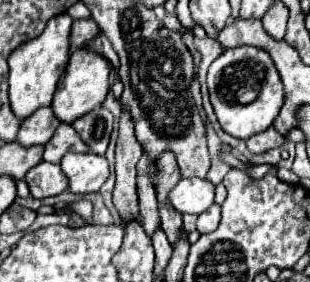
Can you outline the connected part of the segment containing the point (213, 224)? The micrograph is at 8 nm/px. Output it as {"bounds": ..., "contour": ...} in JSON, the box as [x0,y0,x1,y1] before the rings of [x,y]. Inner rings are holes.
{"bounds":[198,204,220,234],"contour":[[[212,204],[206,212],[202,212],[198,216],[198,232],[206,234],[206,232],[214,232],[214,228],[218,228],[220,224],[220,206]]]}

